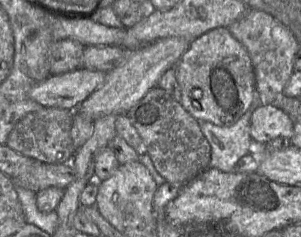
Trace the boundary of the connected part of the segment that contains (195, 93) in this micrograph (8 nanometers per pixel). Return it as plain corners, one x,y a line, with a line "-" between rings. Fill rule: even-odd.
220,27
210,30
190,42
187,51
181,56
174,66
176,79
181,90
181,104
185,110
198,121
208,121
217,126
231,126
246,113
256,97
256,77
251,58
246,48
230,33
227,27

